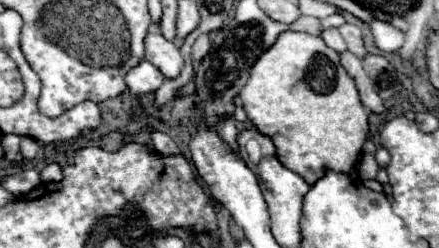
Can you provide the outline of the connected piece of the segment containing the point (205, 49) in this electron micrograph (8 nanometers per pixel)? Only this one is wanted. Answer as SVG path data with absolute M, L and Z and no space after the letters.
M201 34L201 36L195 40L195 44L193 44L191 58L193 58L195 62L199 62L199 60L203 60L203 58L209 54L209 50L211 50L211 40L209 40L207 34Z

